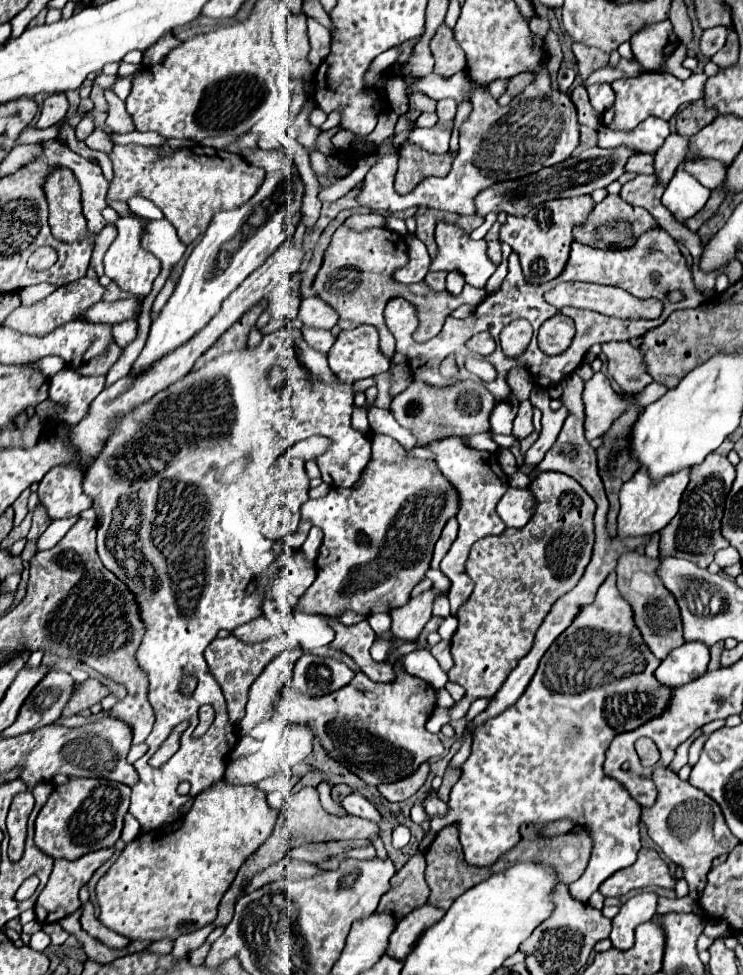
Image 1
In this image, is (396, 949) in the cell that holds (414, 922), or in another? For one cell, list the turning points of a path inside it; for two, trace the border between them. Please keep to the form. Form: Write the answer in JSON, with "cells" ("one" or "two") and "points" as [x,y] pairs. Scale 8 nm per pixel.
{"cells":"one","points":[[407,938]]}

